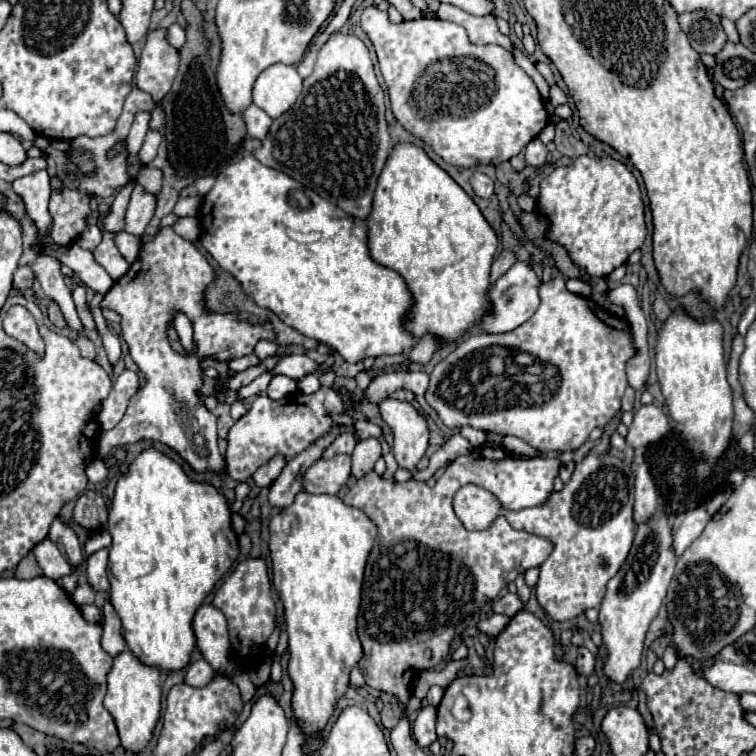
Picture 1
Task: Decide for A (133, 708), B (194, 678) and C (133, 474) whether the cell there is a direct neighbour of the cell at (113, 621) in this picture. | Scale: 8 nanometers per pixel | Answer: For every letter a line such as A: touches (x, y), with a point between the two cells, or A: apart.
A: touches (118, 652)
B: apart
C: touches (120, 622)

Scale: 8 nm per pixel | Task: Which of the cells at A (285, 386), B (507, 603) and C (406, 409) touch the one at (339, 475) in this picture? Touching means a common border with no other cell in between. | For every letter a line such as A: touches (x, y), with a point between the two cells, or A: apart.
A: apart
B: apart
C: apart

